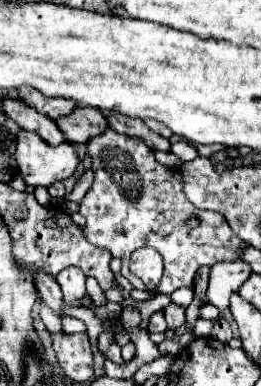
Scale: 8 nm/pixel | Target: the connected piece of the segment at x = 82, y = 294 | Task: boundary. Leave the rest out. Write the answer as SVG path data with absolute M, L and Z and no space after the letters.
M77 267L63 269L57 275L57 283L63 289L63 297L65 297L67 305L91 307L91 301L87 299L87 291L85 291L85 275L81 273L81 269L77 269Z

